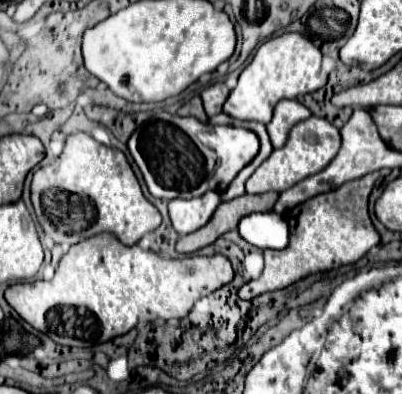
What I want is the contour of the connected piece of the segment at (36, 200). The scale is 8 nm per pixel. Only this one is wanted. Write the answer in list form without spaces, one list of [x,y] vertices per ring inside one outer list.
[[[88,133],[70,135],[62,155],[34,173],[32,205],[44,233],[54,243],[68,245],[100,233],[112,233],[120,243],[136,245],[146,233],[158,229],[162,221],[158,209],[142,195],[126,155],[98,143]]]

